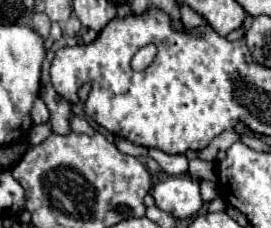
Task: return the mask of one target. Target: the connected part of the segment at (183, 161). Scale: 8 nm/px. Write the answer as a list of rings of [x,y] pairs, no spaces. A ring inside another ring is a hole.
[[[149,149],[149,157],[159,163],[159,167],[167,175],[183,175],[187,173],[187,157],[185,155],[167,155],[159,149]]]

